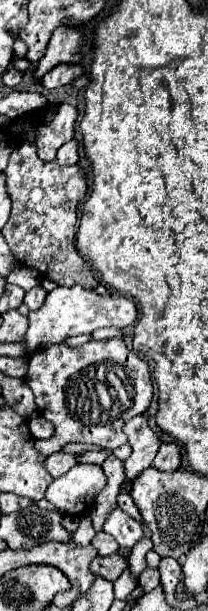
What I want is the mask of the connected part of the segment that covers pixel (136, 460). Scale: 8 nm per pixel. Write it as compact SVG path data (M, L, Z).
M143 414L131 418L125 426L123 432L129 438L129 444L133 448L131 456L125 460L125 482L121 484L121 488L129 486L133 482L133 478L137 478L137 474L145 468L149 468L153 464L153 458L159 450L159 438L157 434L149 428L147 418Z

